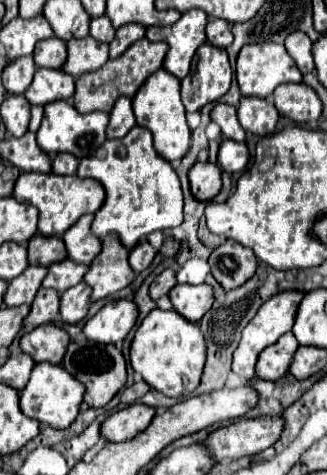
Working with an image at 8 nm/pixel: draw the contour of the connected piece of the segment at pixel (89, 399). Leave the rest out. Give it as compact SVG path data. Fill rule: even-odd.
M75 342L69 344L65 358L63 358L63 368L81 380L85 384L85 404L91 408L101 408L105 406L127 382L127 366L123 354L113 346L113 344L89 344L85 342L83 346L77 346Z

